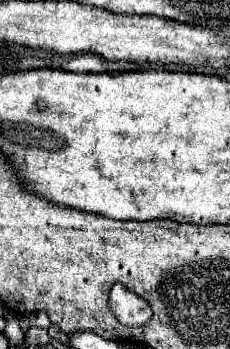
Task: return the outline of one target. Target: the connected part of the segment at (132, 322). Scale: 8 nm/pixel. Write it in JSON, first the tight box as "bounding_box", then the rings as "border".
{"bounding_box":[108,284,152,326],"border":[[[122,284],[112,286],[108,306],[116,316],[116,320],[122,322],[124,326],[142,326],[152,318],[152,310],[148,302],[126,290]]]}

